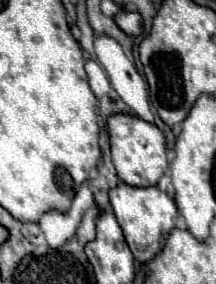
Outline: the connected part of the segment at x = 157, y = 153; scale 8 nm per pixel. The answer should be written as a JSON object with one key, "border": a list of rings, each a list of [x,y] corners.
{"border":[[[114,113],[108,117],[108,135],[112,147],[112,163],[118,171],[118,177],[128,185],[136,187],[156,185],[158,179],[166,173],[168,169],[166,137],[154,123],[148,123],[136,115]]]}

